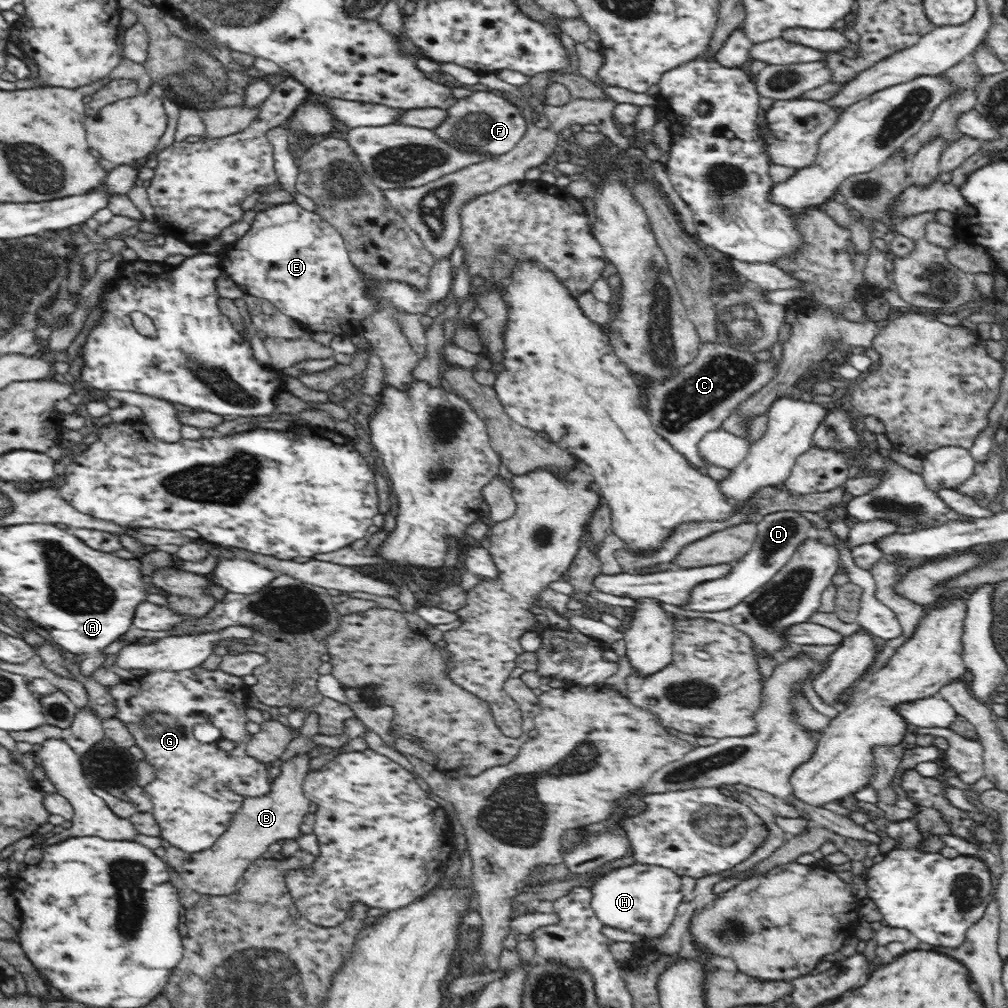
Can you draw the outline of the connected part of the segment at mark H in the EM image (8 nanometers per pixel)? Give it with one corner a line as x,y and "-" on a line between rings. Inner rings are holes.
634,864
618,868
602,875
589,889
592,891
591,904
594,913
603,926
610,926
646,936
648,941
662,936
682,904
681,876
670,868
652,864

